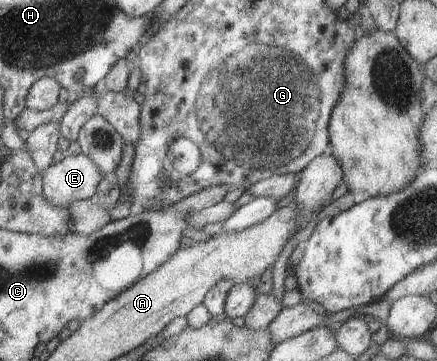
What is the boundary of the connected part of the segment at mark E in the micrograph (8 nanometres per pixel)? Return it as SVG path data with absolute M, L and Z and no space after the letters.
M82 152L65 153L62 160L39 174L44 200L60 208L77 200L93 198L96 186L105 179L100 168Z

